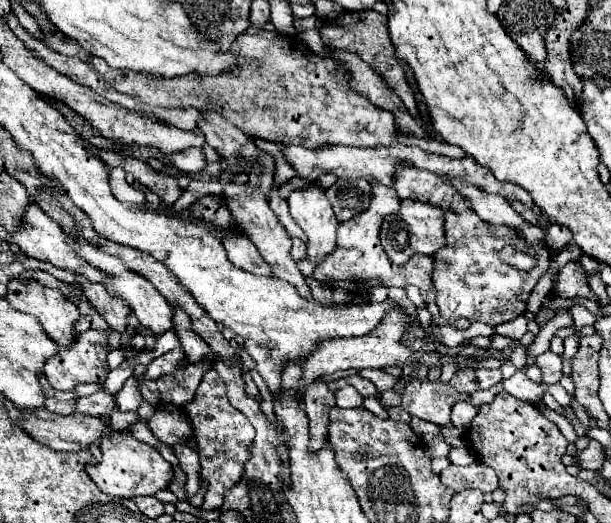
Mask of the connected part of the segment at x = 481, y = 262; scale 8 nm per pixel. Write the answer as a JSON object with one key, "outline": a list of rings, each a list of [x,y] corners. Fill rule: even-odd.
{"outline":[[[403,167],[403,171],[399,171],[399,179],[395,179],[395,191],[401,199],[431,203],[445,211],[447,247],[433,255],[433,285],[437,289],[439,315],[449,321],[449,325],[465,317],[471,323],[481,321],[497,327],[501,323],[517,319],[527,311],[525,305],[533,287],[549,271],[549,249],[545,245],[533,247],[537,267],[529,273],[519,271],[501,261],[499,251],[505,245],[513,245],[515,249],[519,249],[519,243],[519,251],[527,251],[527,247],[523,247],[523,237],[507,225],[491,225],[479,219],[479,215],[475,215],[475,211],[471,209],[471,203],[447,179],[439,179],[439,175],[431,175],[429,171],[415,171],[415,167]]]}

